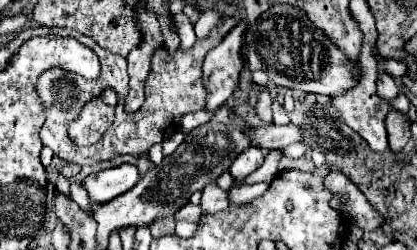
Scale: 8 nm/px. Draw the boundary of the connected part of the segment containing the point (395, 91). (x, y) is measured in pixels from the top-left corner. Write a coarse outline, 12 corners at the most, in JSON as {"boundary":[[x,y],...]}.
{"boundary":[[381,73],[377,79],[377,95],[393,105],[399,95],[395,79]]}

